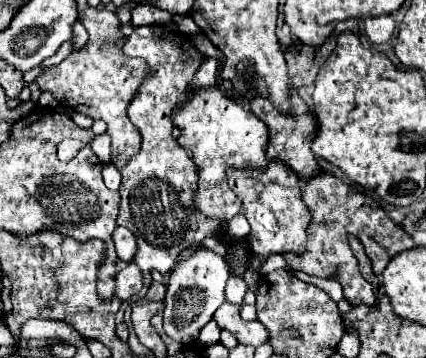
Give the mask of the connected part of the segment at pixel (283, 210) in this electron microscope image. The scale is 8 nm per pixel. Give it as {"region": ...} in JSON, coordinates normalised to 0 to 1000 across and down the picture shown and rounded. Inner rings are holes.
{"region":[[[631,453],[622,480],[599,486],[599,475],[533,475],[538,520],[552,547],[570,570],[570,598],[589,626],[589,704],[622,732],[636,709],[707,709],[716,698],[721,637],[730,603],[721,598],[721,575],[707,559],[702,497],[674,475],[674,464],[655,464],[655,453]]]}

